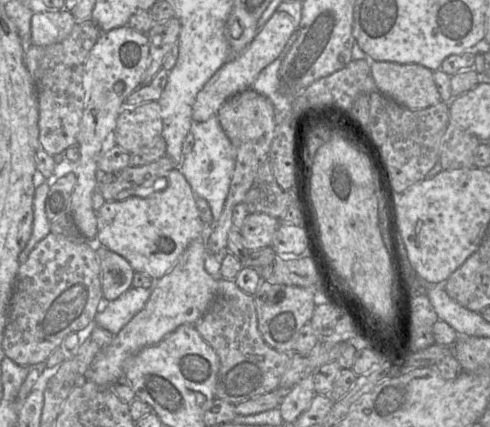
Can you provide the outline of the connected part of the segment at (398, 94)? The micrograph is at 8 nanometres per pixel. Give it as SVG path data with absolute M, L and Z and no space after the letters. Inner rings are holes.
M371 61L370 68L379 92L411 110L443 102L433 71L423 65Z

